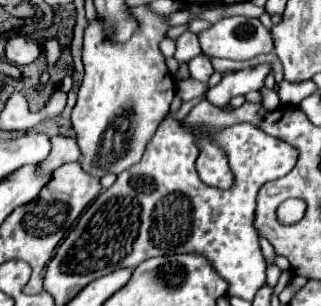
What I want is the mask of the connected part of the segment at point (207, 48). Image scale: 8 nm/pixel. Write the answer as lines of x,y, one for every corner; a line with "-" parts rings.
224,17
200,33
202,51
210,57
246,61
274,51
270,31
252,17

